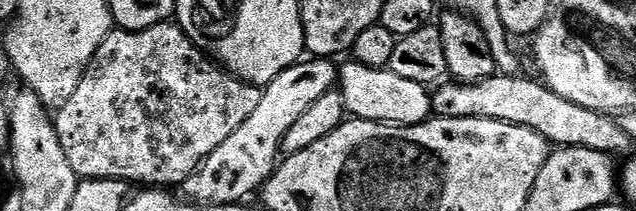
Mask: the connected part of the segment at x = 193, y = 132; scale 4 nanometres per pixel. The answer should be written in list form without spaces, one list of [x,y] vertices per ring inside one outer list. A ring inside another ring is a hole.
[[[176,23],[156,24],[138,32],[114,30],[94,54],[79,86],[75,86],[75,94],[67,98],[64,106],[56,109],[55,123],[59,134],[59,146],[63,148],[63,154],[71,164],[71,170],[75,170],[75,174],[81,180],[124,180],[133,186],[179,186],[211,154],[211,150],[223,146],[223,142],[227,142],[227,138],[231,138],[231,134],[235,134],[235,130],[239,130],[239,126],[243,126],[243,122],[251,118],[251,114],[259,107],[261,93],[262,89],[258,85],[248,84],[210,59]]]

